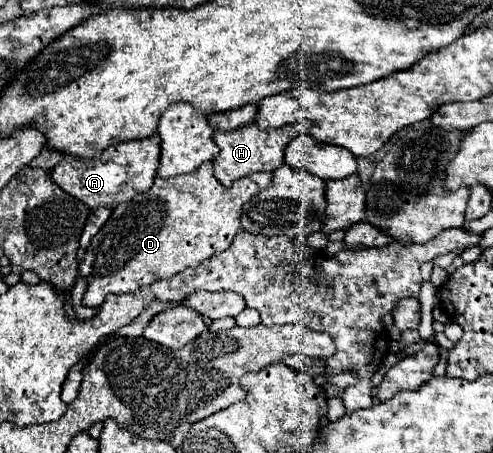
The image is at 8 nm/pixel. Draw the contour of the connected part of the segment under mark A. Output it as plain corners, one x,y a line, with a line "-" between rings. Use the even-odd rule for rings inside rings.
149,136
145,140
129,140
109,146
107,162
63,156
63,160
53,168
51,178
61,190
75,196
89,208
115,208
123,202
129,202
135,194
145,192
149,190
149,186
153,186
155,172
159,168
159,146
159,136

